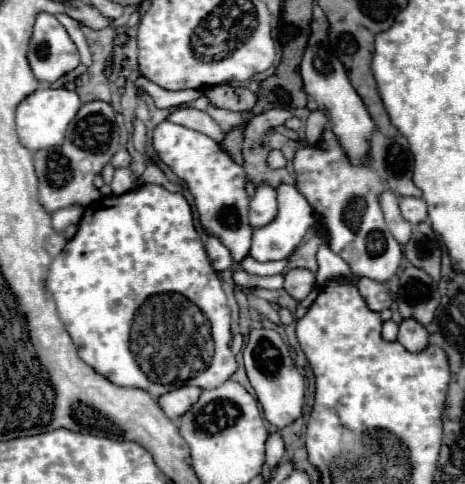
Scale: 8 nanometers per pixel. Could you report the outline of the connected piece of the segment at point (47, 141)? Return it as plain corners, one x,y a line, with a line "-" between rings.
39,88
31,92
19,106
17,106
17,134
21,144
29,150
41,150
49,146
59,146
63,142
67,124
75,118
77,110
81,108
81,98
75,90
67,88

